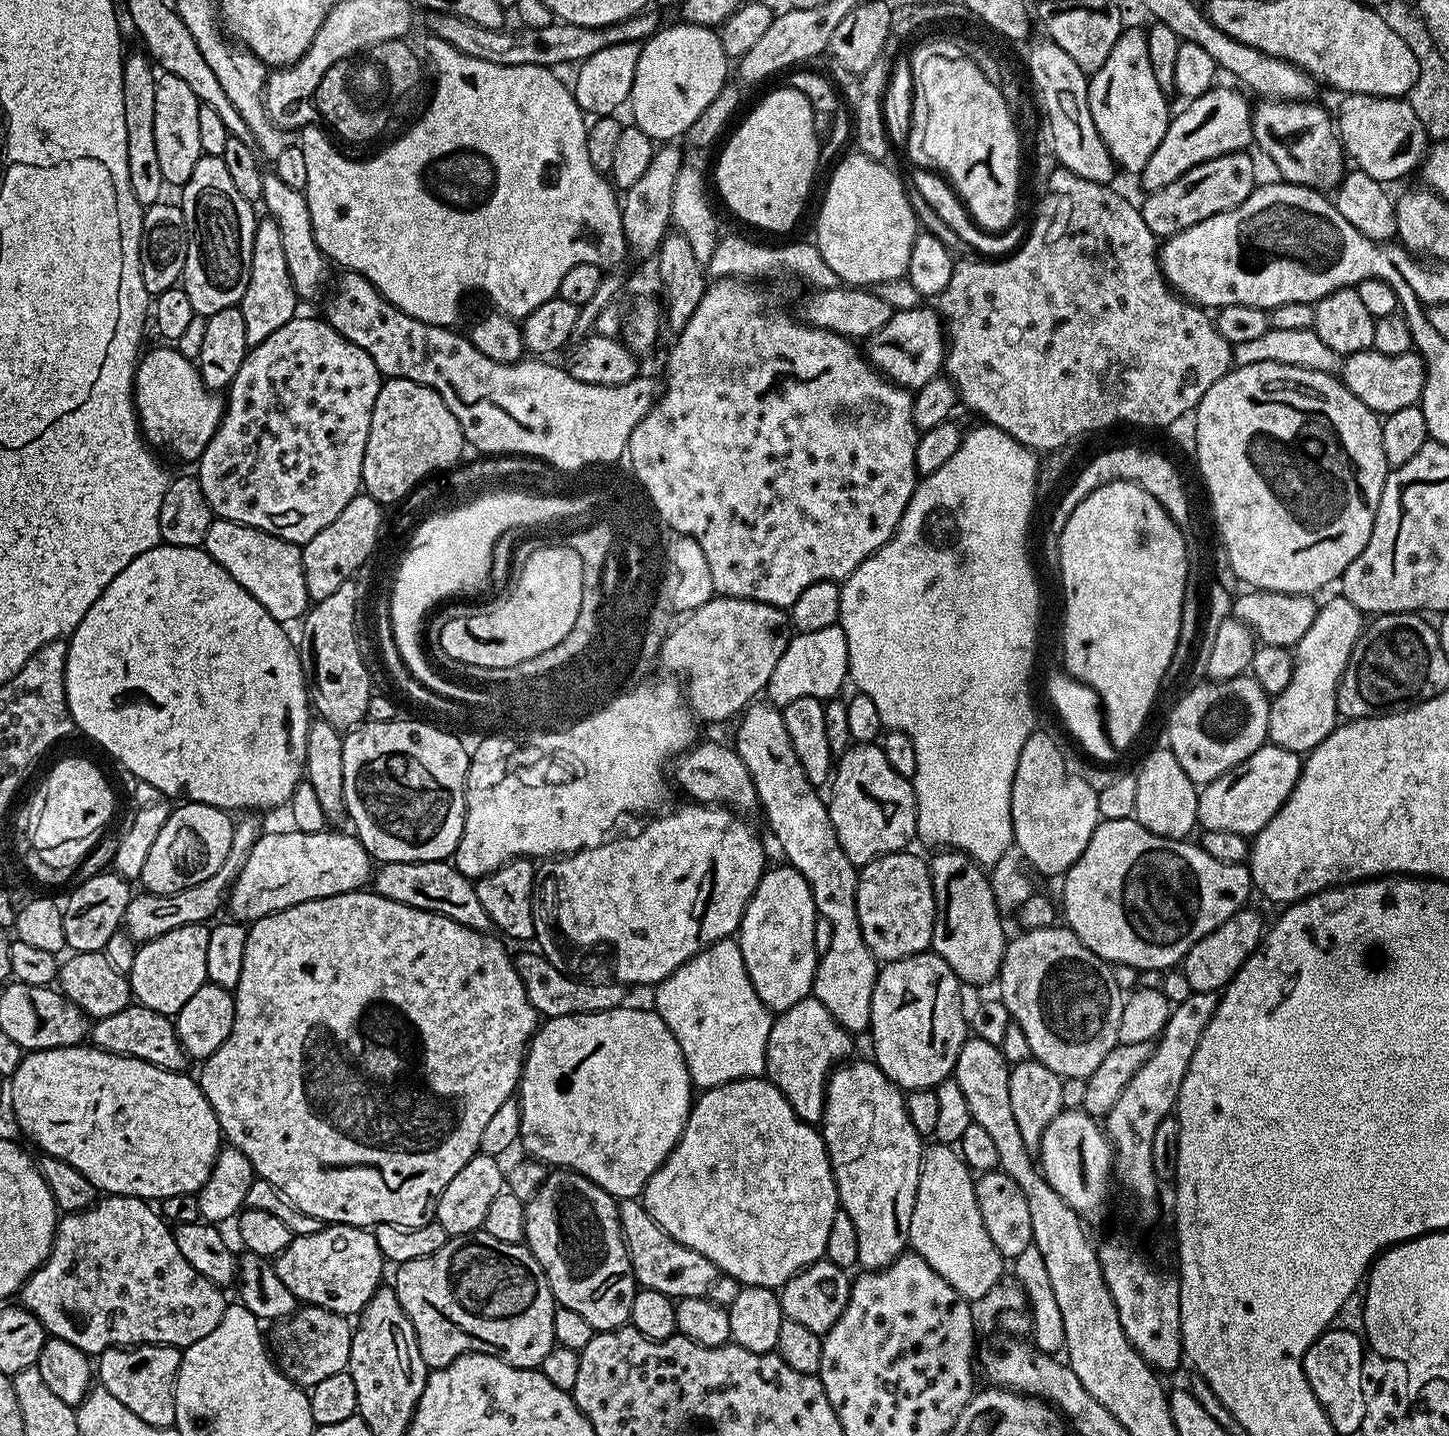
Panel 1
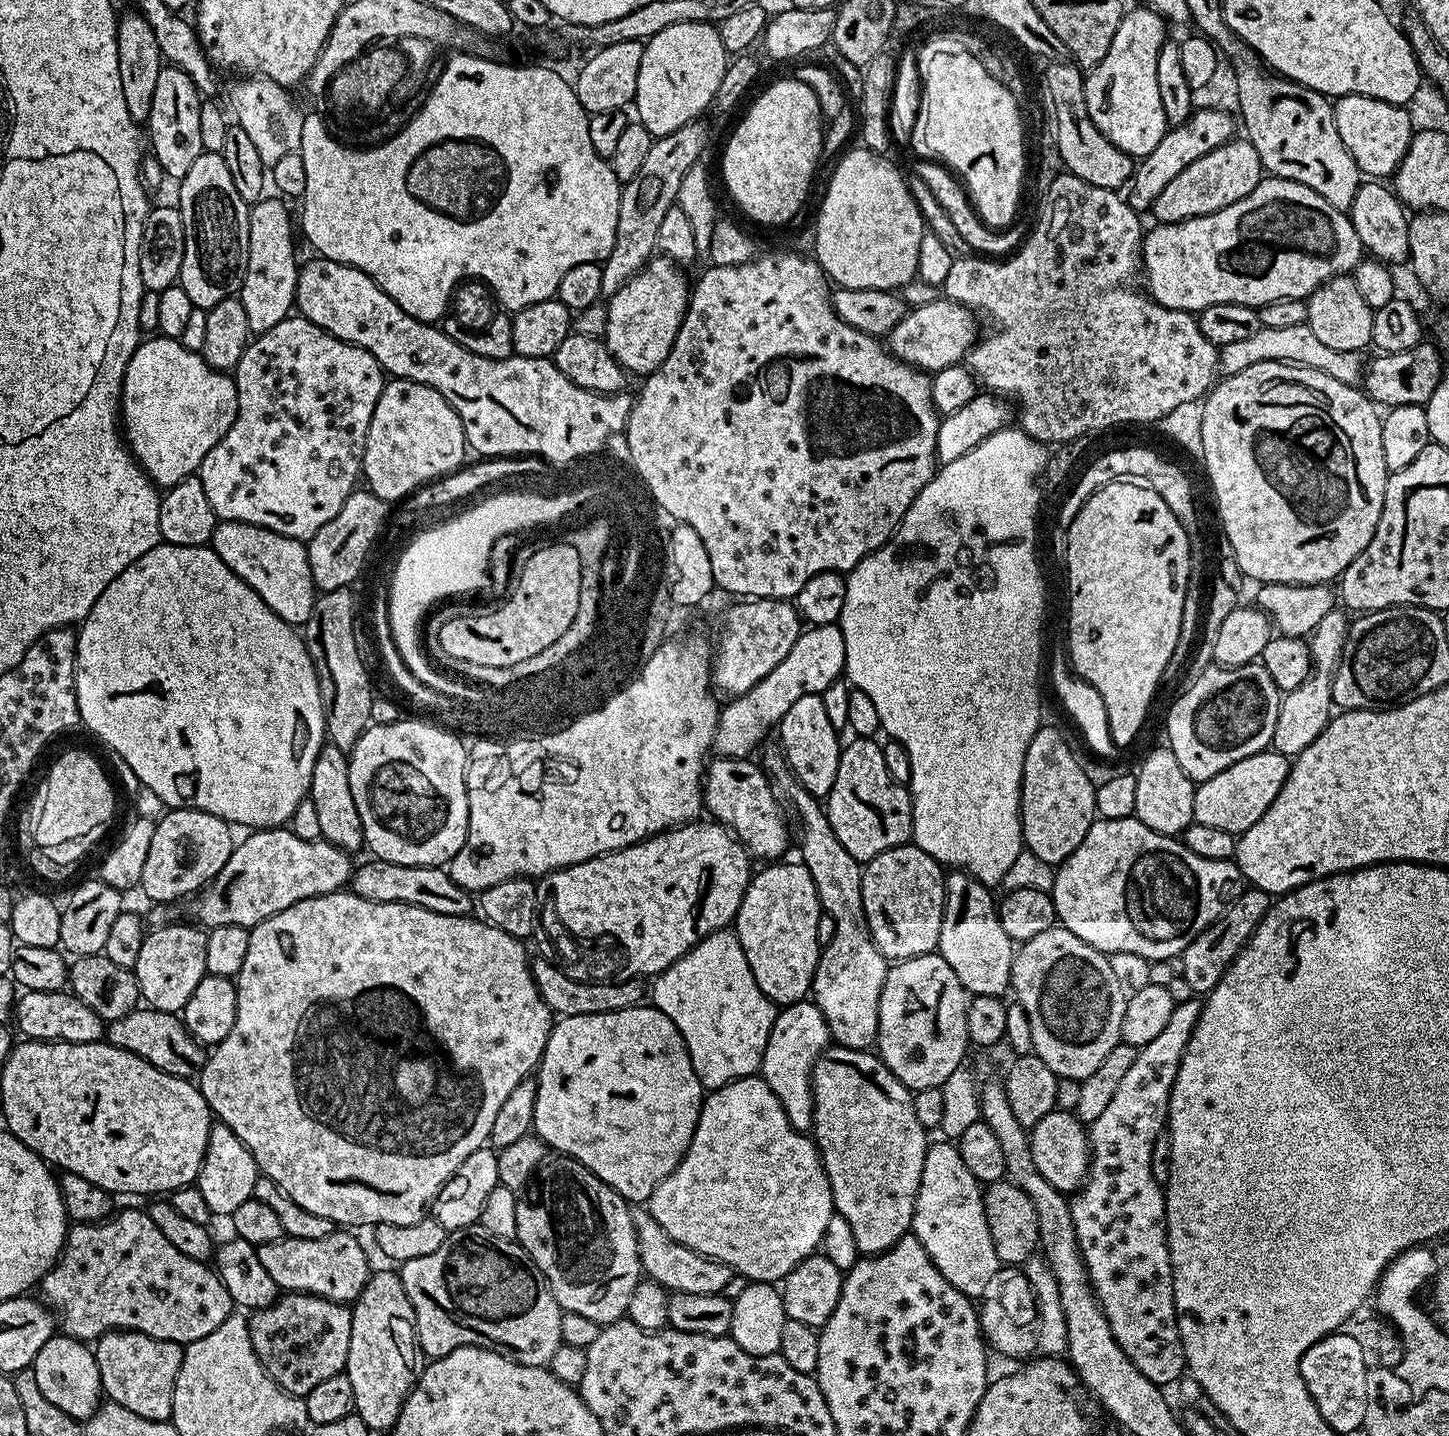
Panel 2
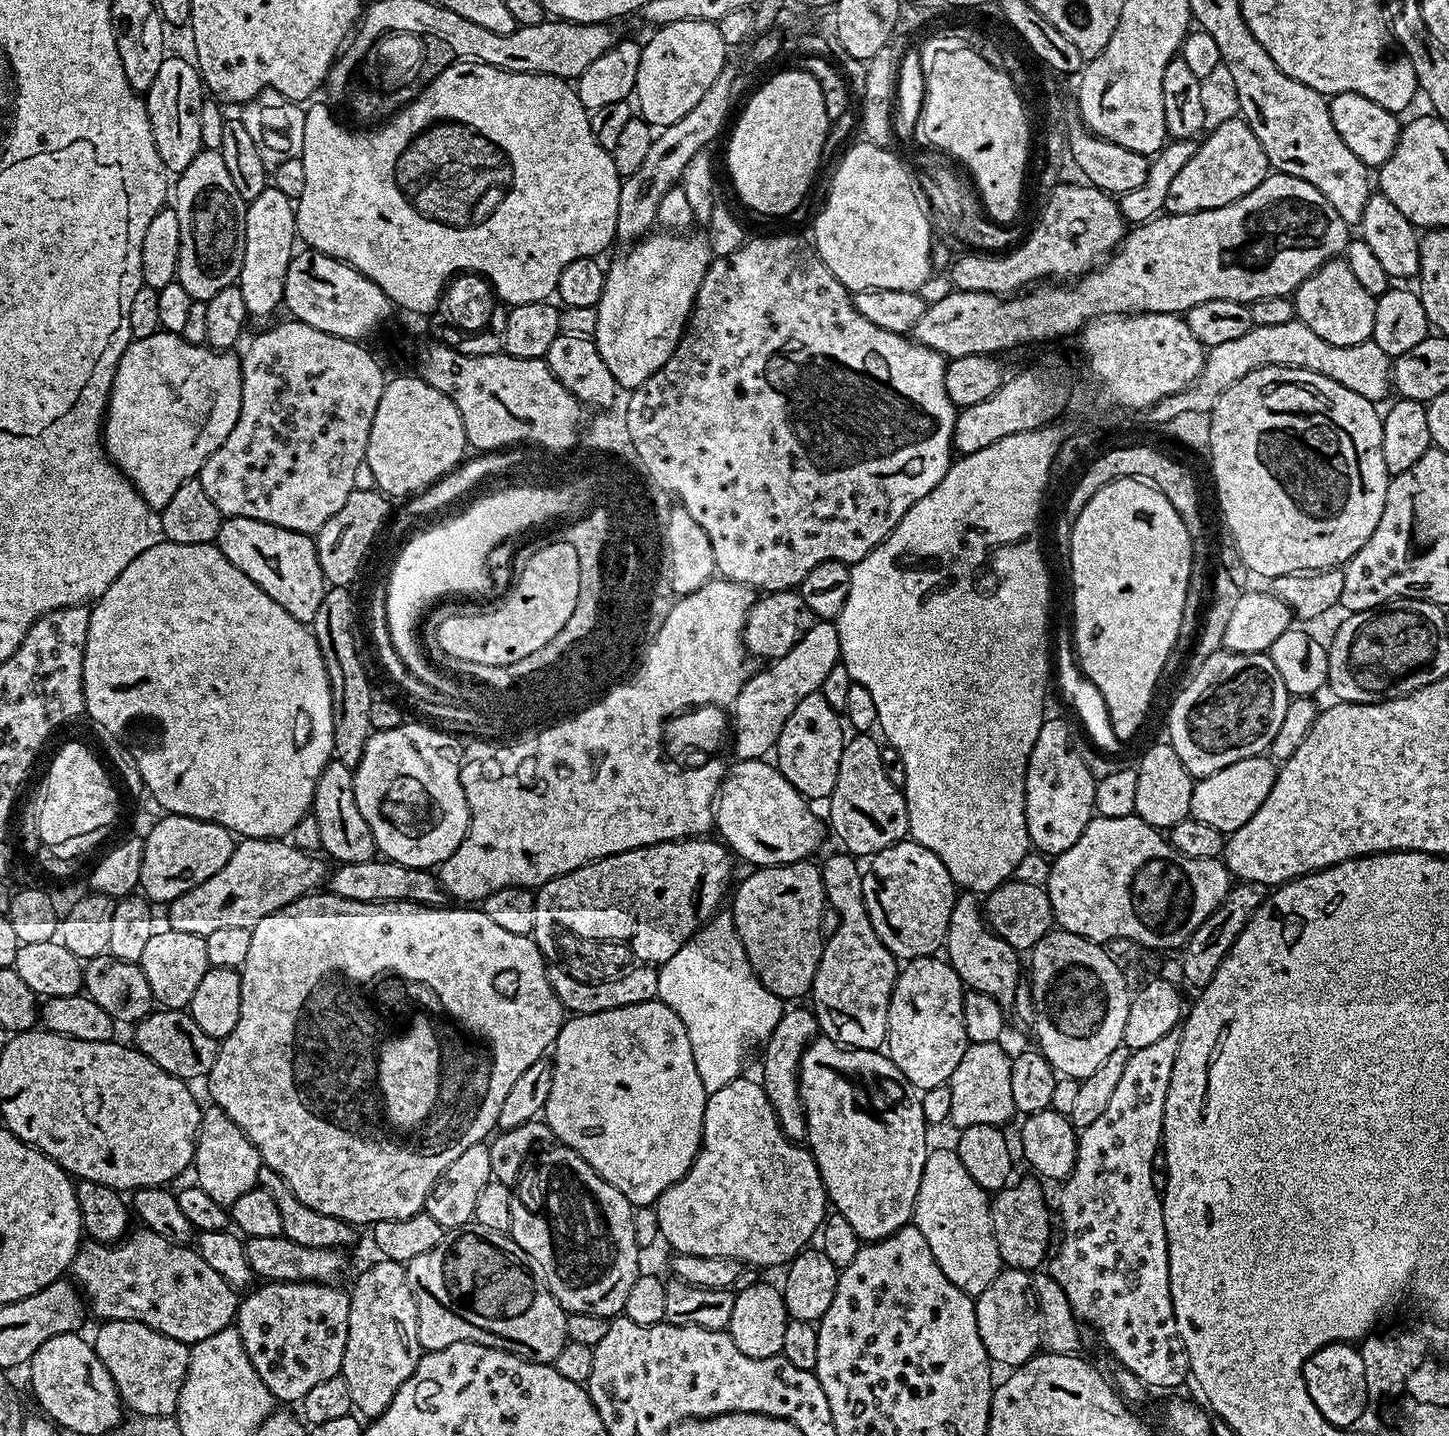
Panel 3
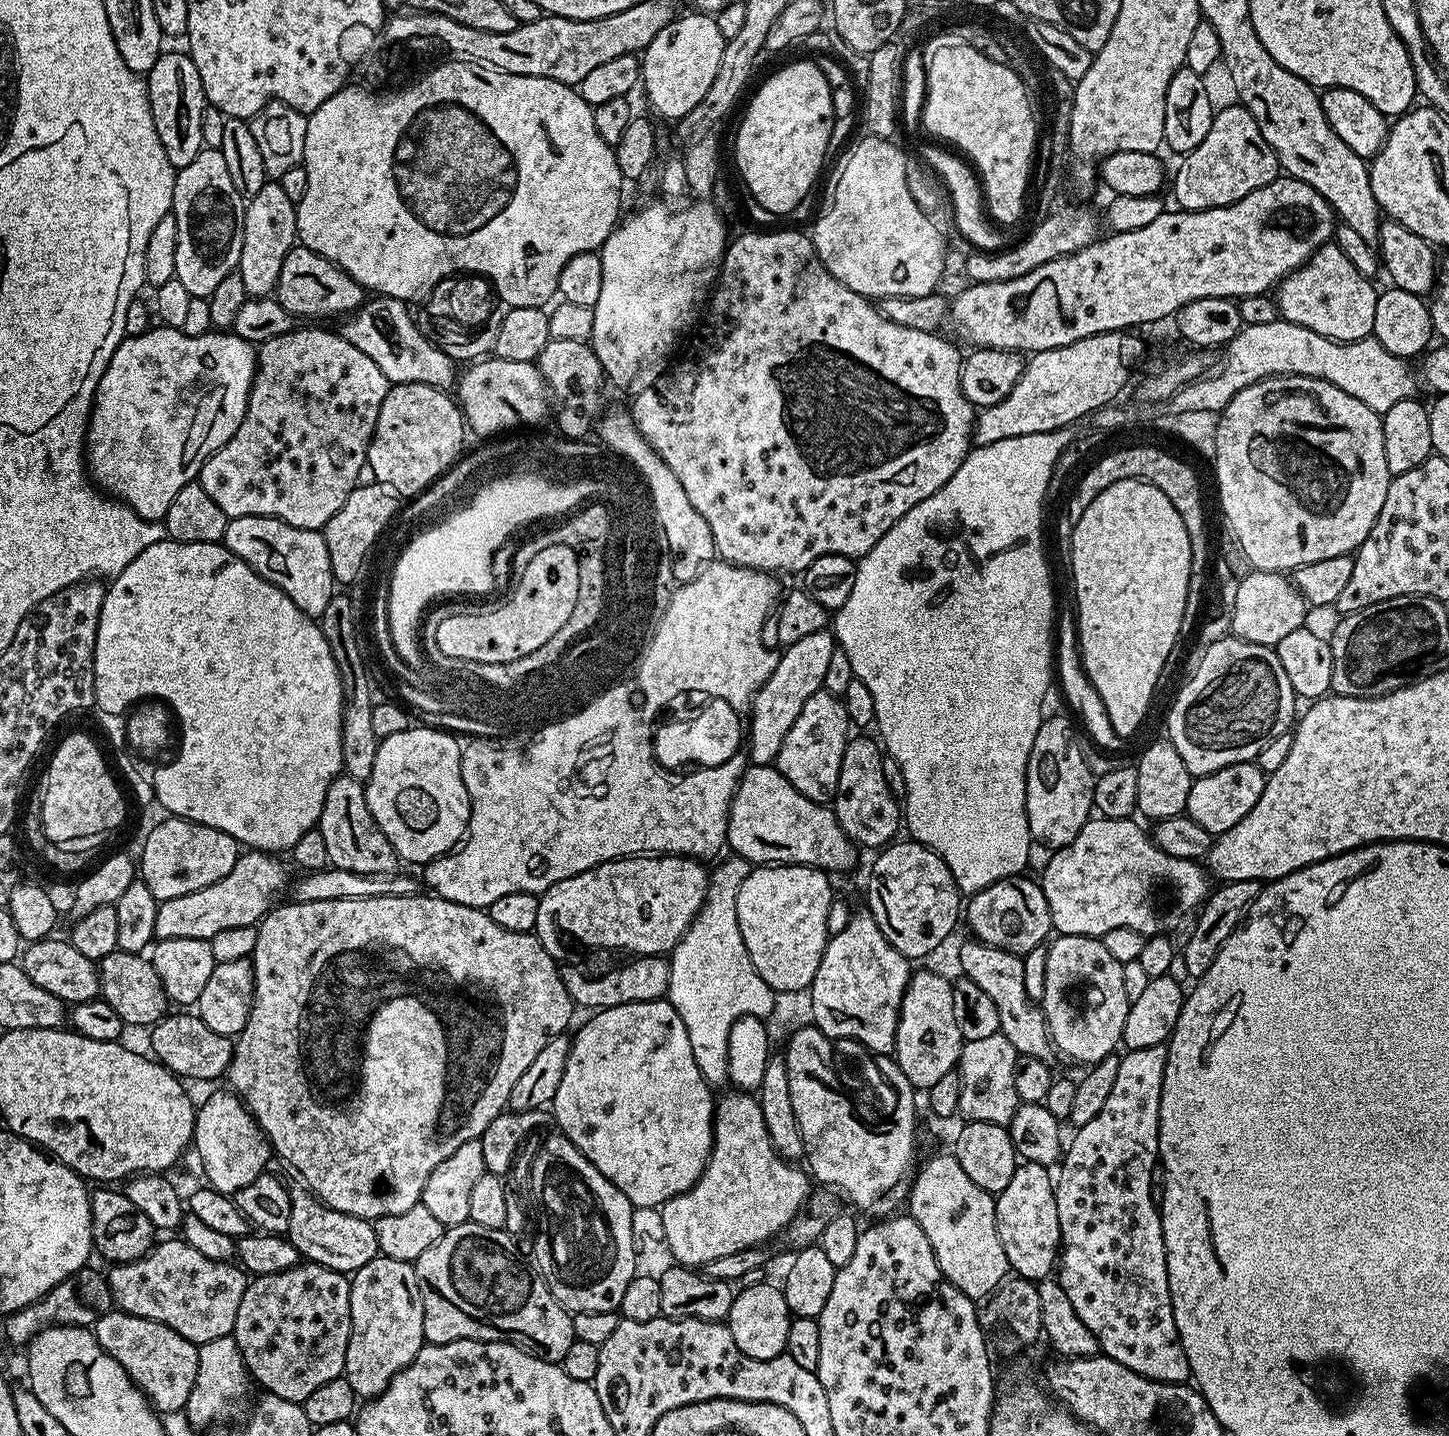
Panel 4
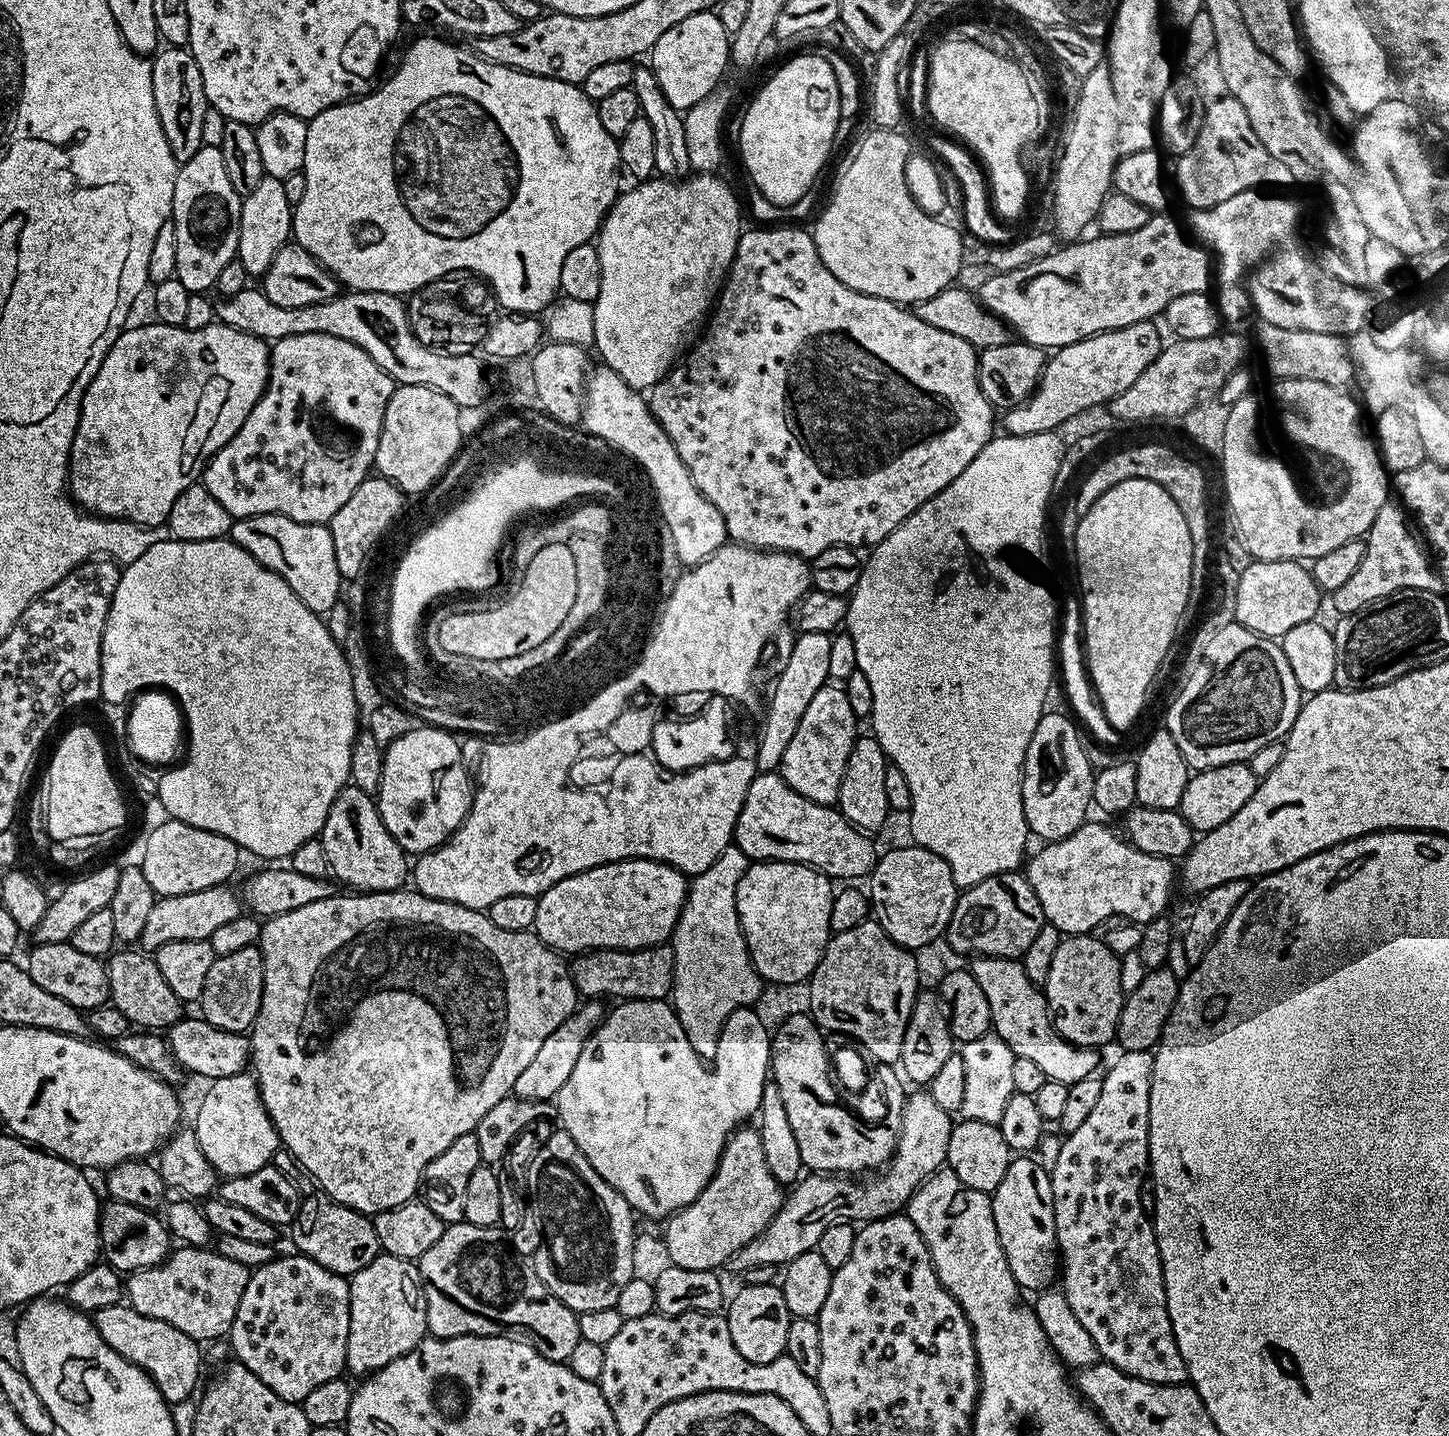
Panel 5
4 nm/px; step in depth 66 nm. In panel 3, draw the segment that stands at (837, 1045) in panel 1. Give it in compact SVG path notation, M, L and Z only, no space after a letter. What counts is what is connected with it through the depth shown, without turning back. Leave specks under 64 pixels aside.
M789 1007L782 1014L778 1026L774 1026L770 1038L762 1044L762 1049L764 1048L764 1077L762 1077L764 1093L766 1098L770 1098L770 1106L774 1106L774 1114L778 1118L778 1126L782 1134L786 1134L786 1138L793 1142L804 1142L808 1139L806 1114L800 1097L800 1056L817 1035L816 1014L811 1007Z

